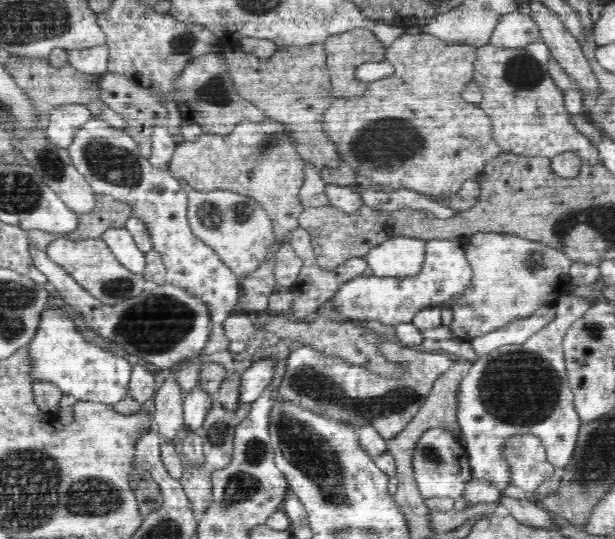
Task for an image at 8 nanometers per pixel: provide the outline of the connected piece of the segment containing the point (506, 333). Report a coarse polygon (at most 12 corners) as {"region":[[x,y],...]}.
{"region":[[543,306],[530,317],[471,340],[485,354],[506,344],[521,344],[556,315]]}

